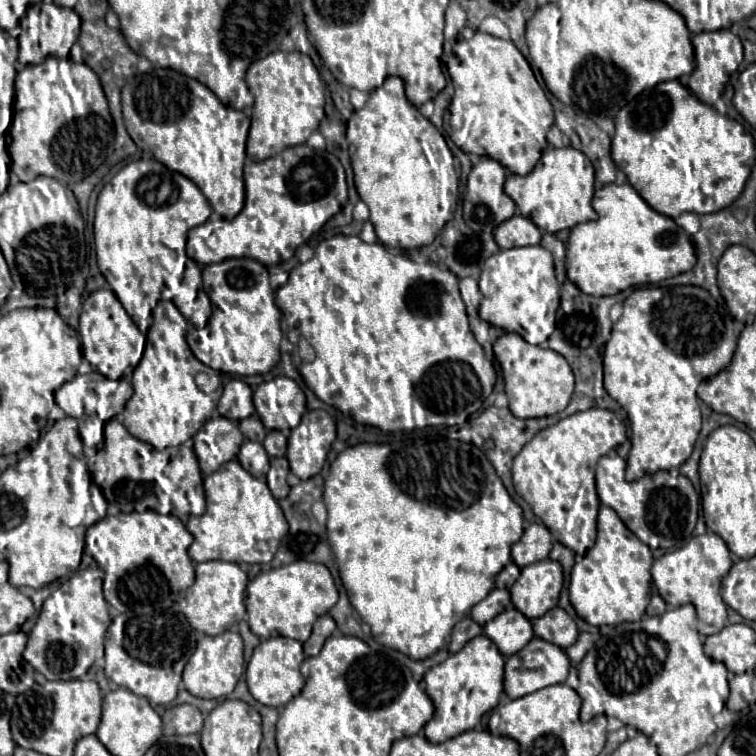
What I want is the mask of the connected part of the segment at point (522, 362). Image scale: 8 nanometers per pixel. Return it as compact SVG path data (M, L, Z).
M503 333L493 345L495 357L503 369L505 393L509 397L509 409L515 417L545 417L563 411L573 395L575 377L561 353L527 343L519 333Z

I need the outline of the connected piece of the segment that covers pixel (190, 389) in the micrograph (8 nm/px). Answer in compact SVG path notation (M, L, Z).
M160 301L153 309L153 325L146 333L143 359L132 375L133 397L125 405L123 425L133 437L155 449L175 447L191 439L217 407L215 393L207 395L195 385L195 375L207 371L207 367L187 345L188 328L189 323L172 302Z

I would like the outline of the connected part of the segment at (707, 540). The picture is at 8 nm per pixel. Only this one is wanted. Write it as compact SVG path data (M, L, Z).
M705 533L705 535L693 537L681 549L675 549L656 559L651 575L665 603L673 607L693 603L699 617L699 633L713 635L713 633L719 633L727 623L727 605L723 603L719 589L721 589L721 579L727 575L731 565L733 565L731 551L727 549L725 541L715 533Z

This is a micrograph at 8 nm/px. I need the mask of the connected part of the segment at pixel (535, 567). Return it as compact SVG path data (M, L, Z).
M543 559L521 569L519 579L511 587L511 601L527 619L537 619L557 605L561 589L563 589L563 567L559 565L559 561Z

